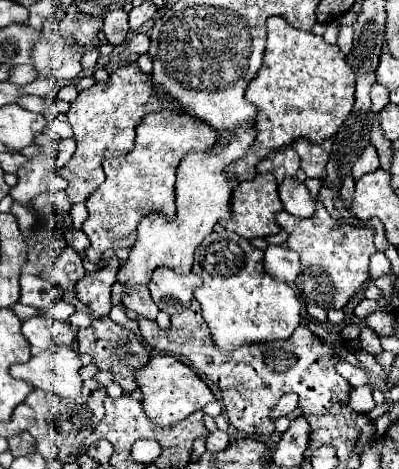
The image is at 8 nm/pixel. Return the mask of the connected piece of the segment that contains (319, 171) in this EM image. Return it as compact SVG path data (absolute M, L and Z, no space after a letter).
M296 139L292 143L294 151L300 155L300 167L308 177L318 177L324 179L326 173L326 163L328 163L328 149L332 141L324 141L320 145L310 143L308 139Z

